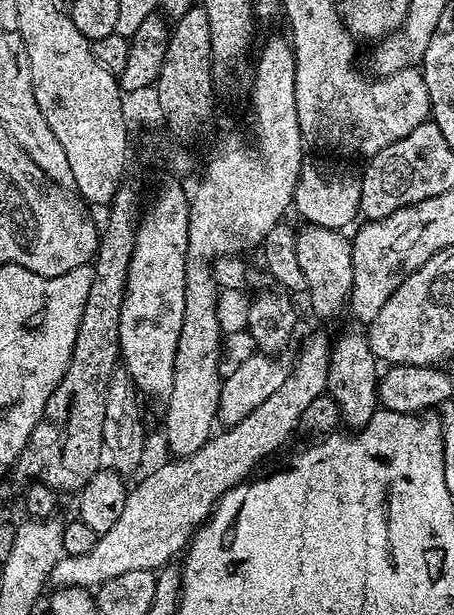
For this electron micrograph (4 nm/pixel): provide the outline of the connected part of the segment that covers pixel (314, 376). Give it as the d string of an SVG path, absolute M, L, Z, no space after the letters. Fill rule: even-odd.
M321 335L307 336L301 349L301 360L292 364L286 381L271 397L238 424L211 434L197 452L170 458L170 463L155 468L134 491L132 488L126 494L119 521L104 531L90 551L69 553L58 560L49 573L48 582L54 588L89 589L131 569L160 569L172 560L169 559L172 555L180 556L186 550L193 531L205 522L217 506L218 498L248 480L254 474L253 466L264 455L283 446L295 434L307 405L315 397L326 394L330 350L330 340L325 340Z

